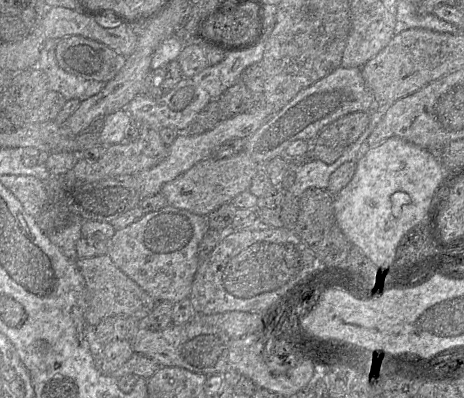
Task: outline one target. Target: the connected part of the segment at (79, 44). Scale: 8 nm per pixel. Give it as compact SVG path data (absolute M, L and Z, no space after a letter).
M66 36L57 42L59 66L86 80L111 81L123 68L126 59L111 47L83 36Z

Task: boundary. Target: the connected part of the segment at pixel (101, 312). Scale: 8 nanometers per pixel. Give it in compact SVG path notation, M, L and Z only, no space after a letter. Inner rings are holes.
M108 254L78 259L76 264L84 278L88 292L87 325L95 327L103 319L117 315L145 321L159 302L121 271Z

